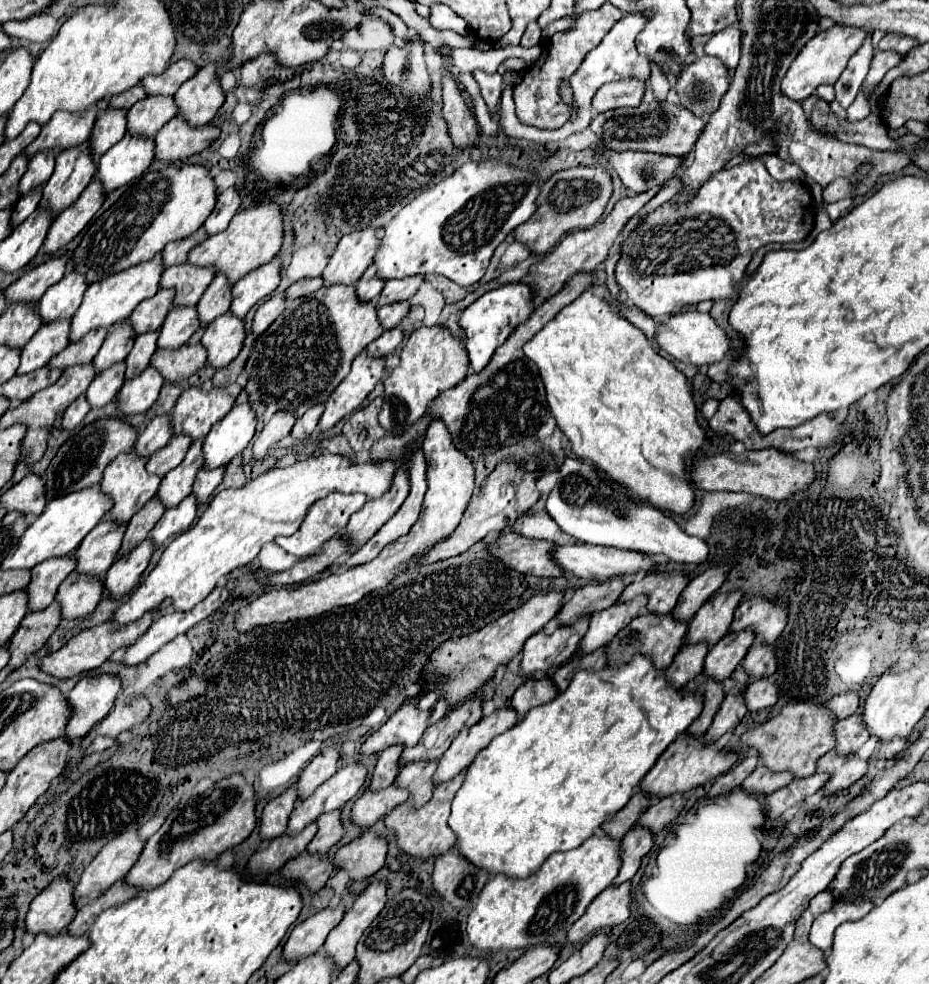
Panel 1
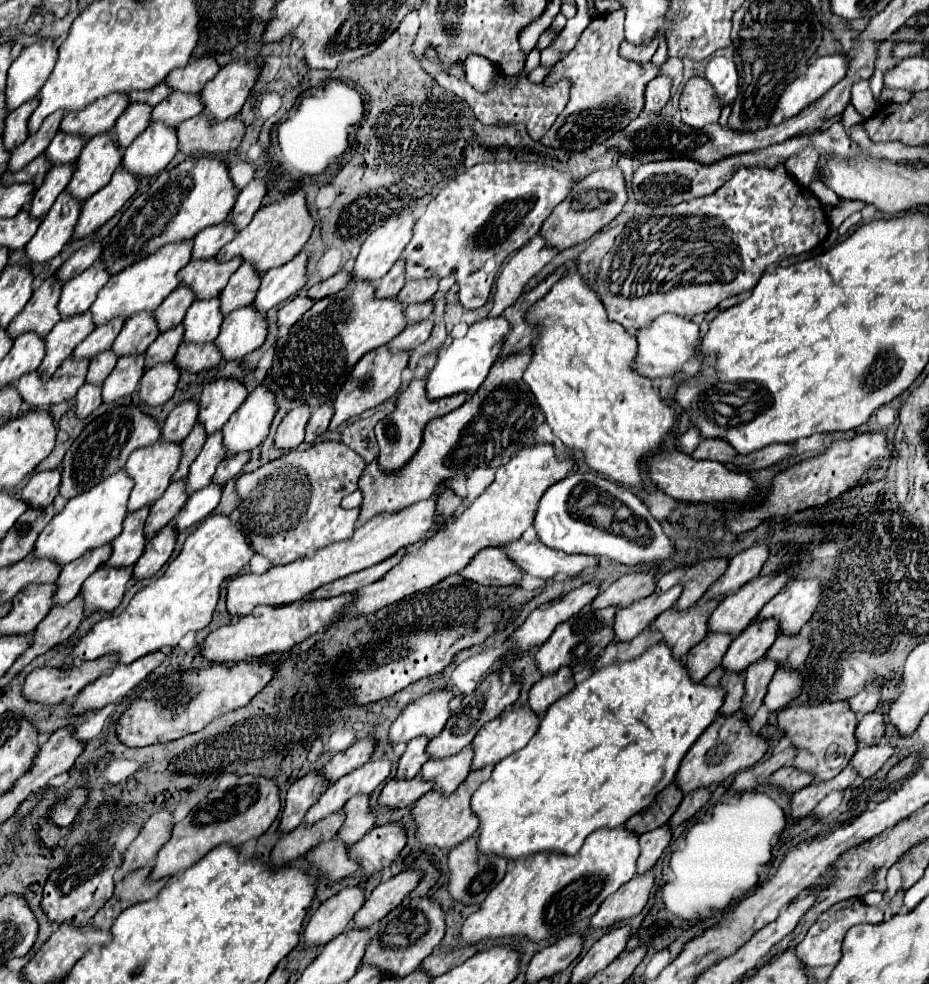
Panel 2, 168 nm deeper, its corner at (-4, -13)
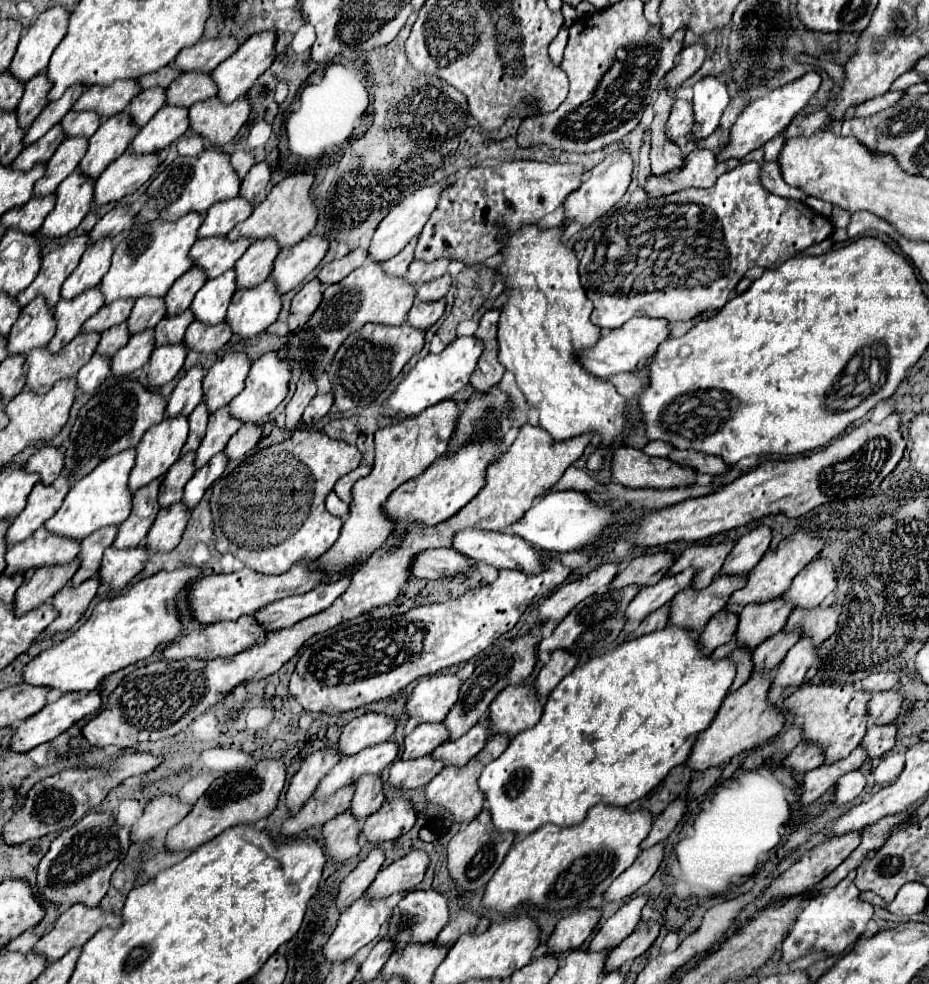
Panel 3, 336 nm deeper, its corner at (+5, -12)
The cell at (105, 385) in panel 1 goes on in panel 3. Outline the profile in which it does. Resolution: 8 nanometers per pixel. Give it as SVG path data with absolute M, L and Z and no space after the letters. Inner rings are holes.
M140 331L132 335L126 347L122 347L112 357L112 375L114 377L128 377L132 371L144 367L154 351L154 331Z

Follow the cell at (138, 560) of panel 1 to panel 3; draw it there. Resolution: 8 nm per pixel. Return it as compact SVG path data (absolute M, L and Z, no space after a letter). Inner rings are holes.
M182 501L174 503L172 507L160 509L146 537L146 547L156 553L170 553L180 543L188 519L190 519L190 509Z

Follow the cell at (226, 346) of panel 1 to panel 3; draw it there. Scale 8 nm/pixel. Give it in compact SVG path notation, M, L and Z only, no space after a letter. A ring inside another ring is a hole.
M266 279L258 287L238 289L228 307L226 323L234 335L244 339L266 331L282 309L282 293L272 279Z

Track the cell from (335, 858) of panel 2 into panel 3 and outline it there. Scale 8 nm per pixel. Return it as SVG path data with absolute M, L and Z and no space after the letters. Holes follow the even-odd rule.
M346 809L330 819L322 829L324 845L334 861L346 861L360 853L360 827L358 819Z

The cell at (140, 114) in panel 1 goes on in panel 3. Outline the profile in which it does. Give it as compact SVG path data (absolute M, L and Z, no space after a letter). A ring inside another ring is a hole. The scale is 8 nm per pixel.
M190 71L182 73L170 87L168 87L168 105L190 107L198 101L204 101L216 95L218 87L214 79L210 79L212 71Z

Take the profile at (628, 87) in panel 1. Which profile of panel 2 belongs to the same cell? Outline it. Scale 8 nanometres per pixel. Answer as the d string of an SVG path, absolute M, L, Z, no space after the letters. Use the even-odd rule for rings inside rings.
M665 76L653 78L645 88L643 112L659 112L669 100L669 90L671 90L671 80L669 78L665 78Z

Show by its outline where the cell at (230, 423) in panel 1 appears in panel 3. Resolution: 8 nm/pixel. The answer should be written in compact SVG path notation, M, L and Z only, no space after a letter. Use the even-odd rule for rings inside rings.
M276 351L258 357L252 363L252 369L250 369L250 373L246 377L246 387L242 389L242 393L238 393L232 399L230 413L234 417L238 417L242 423L262 423L266 419L266 415L270 415L284 401L284 397L288 393L290 377L292 377L292 369L288 365L288 361L280 359Z

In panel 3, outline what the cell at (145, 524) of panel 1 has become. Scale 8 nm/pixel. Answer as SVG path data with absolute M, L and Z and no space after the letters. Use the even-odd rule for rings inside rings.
M194 451L182 455L166 473L162 487L160 487L160 507L170 507L172 503L178 503L182 499L184 485L192 479L196 473L194 467Z

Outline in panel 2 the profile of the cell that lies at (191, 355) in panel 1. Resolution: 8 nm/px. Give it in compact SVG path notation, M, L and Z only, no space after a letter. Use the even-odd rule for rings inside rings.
M181 344L173 358L173 364L179 370L185 370L191 374L211 370L219 362L221 362L221 354L215 348L215 344Z

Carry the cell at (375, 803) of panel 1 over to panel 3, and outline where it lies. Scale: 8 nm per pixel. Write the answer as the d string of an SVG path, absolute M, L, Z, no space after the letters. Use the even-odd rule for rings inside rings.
M430 755L418 759L396 759L390 767L388 783L396 789L416 789L430 783L440 771L442 763L438 759L430 759Z

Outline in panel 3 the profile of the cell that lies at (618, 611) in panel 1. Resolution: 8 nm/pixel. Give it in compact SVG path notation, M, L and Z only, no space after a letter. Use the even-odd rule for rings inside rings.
M684 569L682 573L676 575L668 575L662 581L658 581L656 585L650 587L642 587L642 591L634 597L634 601L628 605L626 609L626 619L628 621L642 621L646 615L650 615L652 611L660 609L662 605L670 603L674 599L676 593L680 593L682 589L686 589L692 581L692 577L696 575L694 569Z

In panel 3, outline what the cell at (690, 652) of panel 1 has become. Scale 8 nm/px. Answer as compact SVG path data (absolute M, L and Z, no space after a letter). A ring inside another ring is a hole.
M720 611L708 621L706 629L700 633L700 645L704 647L706 653L712 653L718 645L724 645L726 641L730 641L736 629L738 629L738 615Z

